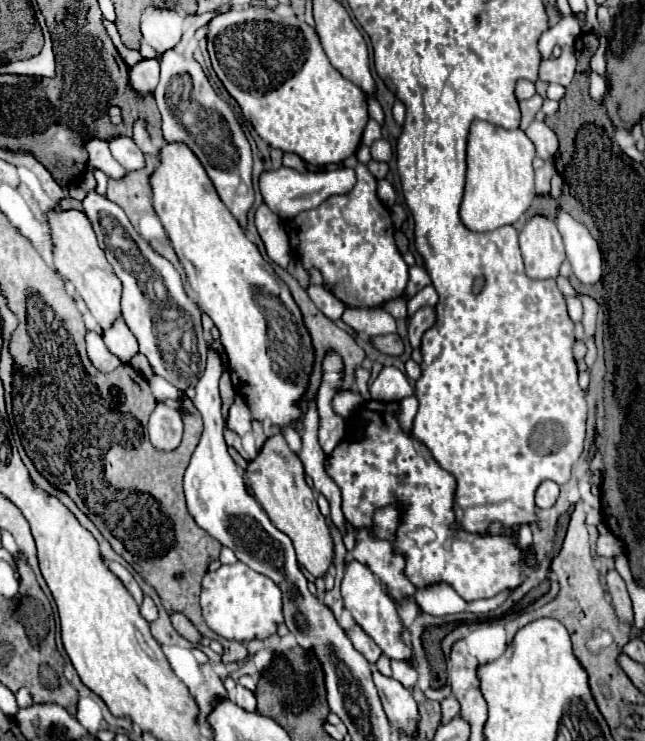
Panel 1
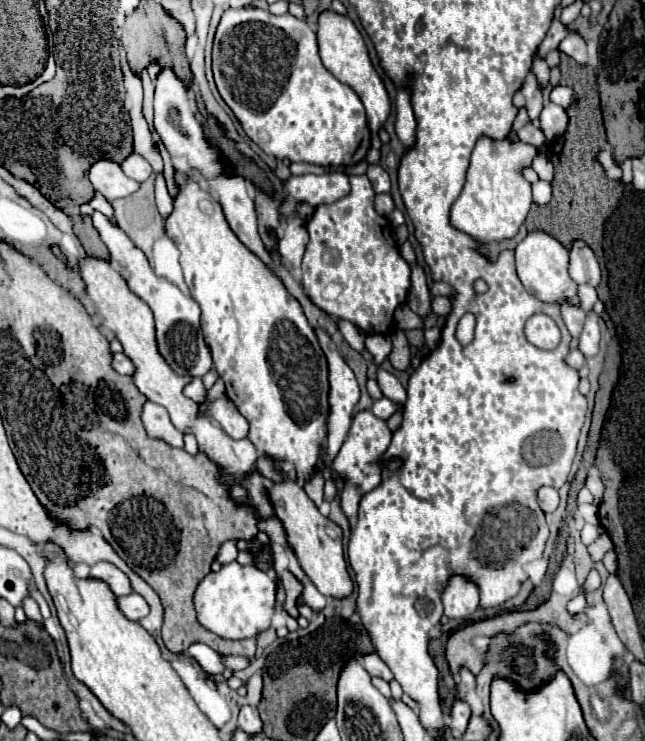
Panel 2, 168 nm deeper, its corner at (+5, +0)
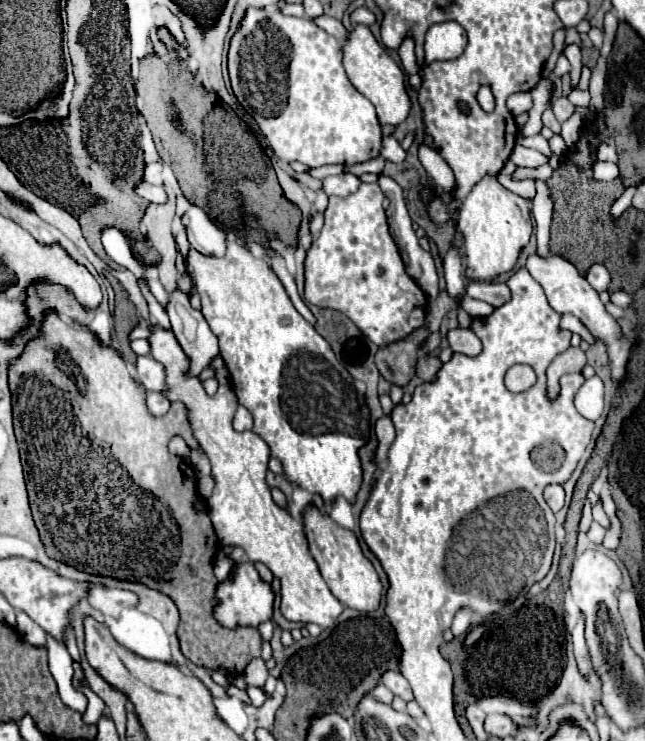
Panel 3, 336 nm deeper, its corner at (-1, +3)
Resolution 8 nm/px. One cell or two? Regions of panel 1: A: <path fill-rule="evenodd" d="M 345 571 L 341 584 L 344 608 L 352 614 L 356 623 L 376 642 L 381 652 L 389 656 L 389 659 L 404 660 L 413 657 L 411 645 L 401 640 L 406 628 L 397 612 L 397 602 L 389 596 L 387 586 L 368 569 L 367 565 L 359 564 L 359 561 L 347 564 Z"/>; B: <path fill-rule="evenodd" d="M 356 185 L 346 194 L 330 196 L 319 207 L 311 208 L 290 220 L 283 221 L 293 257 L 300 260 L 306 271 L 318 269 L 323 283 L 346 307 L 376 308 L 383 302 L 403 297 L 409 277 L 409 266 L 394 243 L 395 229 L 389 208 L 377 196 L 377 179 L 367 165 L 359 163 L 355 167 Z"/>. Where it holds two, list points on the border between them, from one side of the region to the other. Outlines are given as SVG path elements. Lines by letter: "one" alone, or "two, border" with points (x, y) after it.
A: one
B: one

